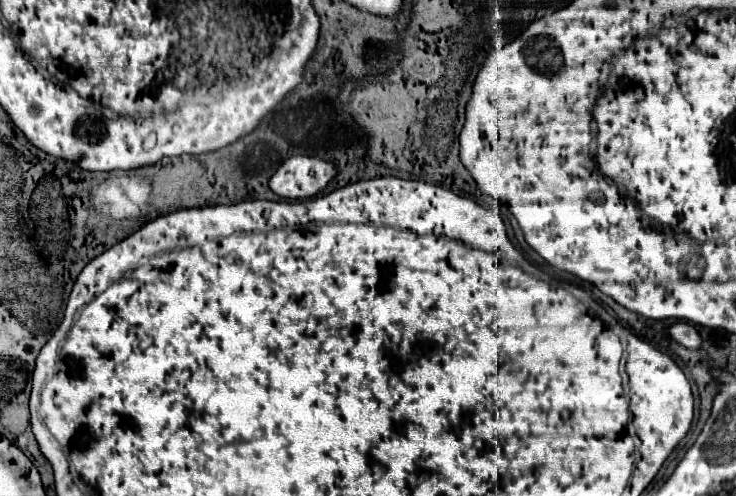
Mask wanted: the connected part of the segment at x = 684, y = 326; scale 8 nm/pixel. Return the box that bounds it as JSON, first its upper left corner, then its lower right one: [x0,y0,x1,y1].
[669,322,701,348]

